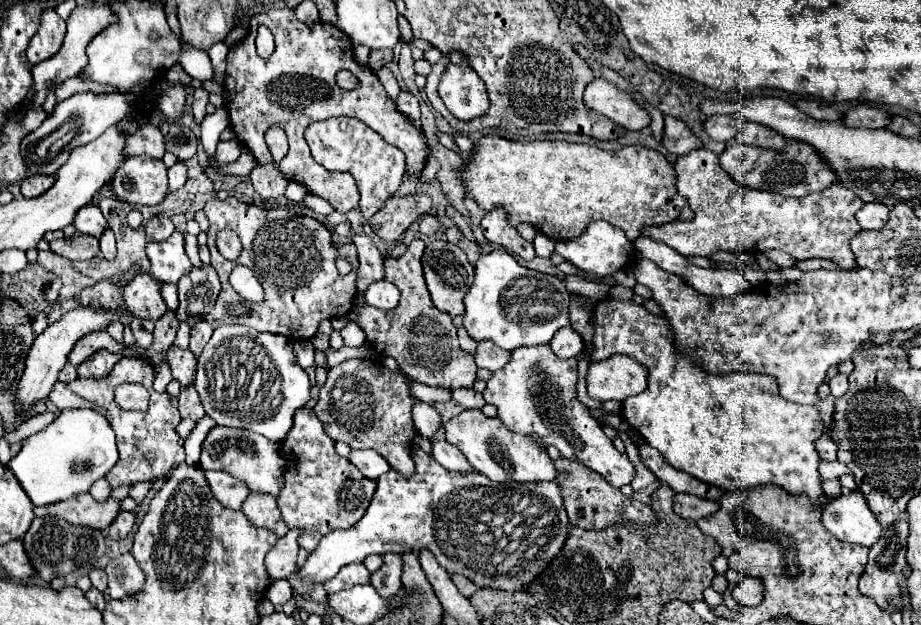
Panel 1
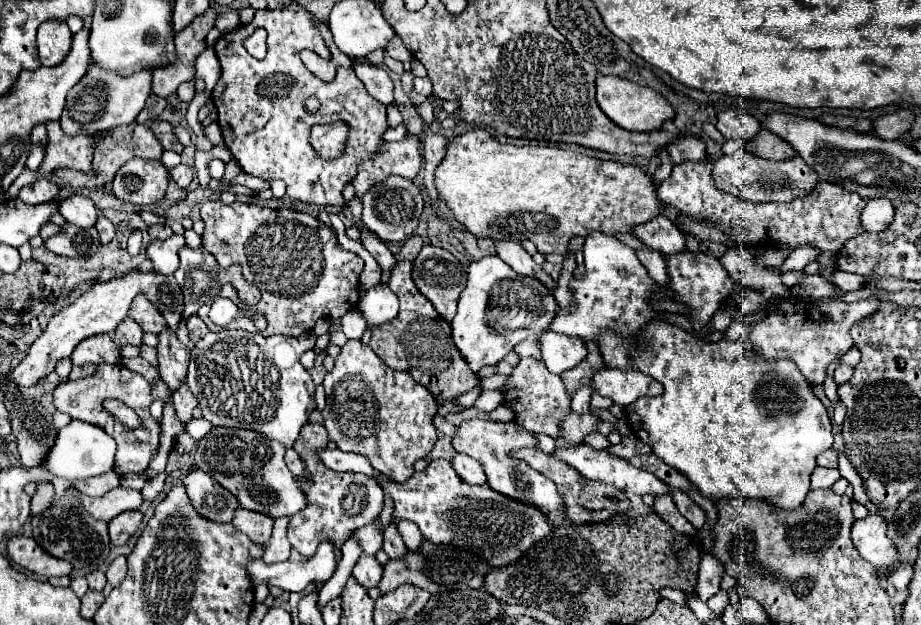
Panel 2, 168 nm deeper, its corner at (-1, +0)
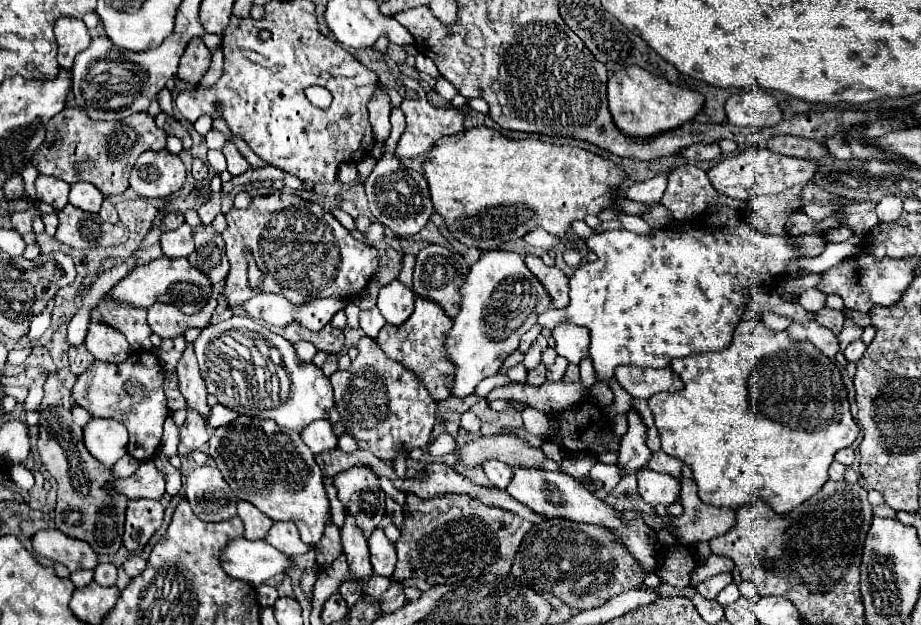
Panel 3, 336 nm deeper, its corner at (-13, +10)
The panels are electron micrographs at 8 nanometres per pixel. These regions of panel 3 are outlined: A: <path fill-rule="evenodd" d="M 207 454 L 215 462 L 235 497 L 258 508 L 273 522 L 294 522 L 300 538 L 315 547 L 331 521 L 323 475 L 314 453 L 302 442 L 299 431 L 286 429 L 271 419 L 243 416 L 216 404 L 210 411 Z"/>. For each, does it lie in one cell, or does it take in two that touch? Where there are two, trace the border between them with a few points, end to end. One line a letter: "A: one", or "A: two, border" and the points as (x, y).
A: two, border (240, 415), (226, 425), (220, 425), (210, 430)

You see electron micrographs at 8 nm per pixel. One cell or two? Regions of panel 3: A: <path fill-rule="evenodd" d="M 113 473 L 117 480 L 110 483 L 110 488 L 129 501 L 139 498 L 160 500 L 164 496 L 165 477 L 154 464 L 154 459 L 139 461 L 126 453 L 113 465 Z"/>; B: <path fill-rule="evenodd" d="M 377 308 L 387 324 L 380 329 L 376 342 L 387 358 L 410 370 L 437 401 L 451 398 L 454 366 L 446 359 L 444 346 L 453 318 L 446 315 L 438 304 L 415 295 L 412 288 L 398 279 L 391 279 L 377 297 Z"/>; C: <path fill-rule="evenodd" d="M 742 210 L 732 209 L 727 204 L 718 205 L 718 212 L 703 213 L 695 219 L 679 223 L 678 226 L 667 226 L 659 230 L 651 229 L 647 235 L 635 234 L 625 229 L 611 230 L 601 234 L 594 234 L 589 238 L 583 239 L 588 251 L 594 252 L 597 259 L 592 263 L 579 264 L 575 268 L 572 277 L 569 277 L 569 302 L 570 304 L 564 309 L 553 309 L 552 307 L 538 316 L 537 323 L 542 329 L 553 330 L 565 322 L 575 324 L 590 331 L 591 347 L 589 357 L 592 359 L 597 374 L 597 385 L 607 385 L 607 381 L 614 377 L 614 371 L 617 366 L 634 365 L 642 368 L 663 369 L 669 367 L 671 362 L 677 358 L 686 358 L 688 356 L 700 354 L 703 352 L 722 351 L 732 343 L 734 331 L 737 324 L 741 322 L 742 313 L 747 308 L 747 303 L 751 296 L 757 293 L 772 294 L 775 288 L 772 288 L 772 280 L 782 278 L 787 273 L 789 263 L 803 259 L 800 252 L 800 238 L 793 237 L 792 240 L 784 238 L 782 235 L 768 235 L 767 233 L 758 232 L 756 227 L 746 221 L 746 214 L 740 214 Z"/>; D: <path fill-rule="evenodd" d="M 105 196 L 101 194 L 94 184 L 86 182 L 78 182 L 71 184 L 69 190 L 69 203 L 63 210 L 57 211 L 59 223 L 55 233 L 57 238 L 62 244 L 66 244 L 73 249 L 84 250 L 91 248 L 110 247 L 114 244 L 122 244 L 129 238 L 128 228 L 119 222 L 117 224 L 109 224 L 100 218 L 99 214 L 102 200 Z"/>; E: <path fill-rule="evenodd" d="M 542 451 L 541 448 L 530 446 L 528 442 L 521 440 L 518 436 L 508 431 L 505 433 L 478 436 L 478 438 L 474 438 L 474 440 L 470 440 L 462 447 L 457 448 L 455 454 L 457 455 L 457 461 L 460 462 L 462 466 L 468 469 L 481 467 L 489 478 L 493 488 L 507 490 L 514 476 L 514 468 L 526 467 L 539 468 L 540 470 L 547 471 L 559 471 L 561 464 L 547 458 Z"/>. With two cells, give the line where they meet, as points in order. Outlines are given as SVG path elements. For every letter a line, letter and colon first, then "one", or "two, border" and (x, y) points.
A: two, border (140, 461), (133, 473), (117, 479)
B: two, border (416, 296), (414, 298), (413, 311), (400, 325), (387, 324)
C: one
D: two, border (69, 203), (86, 211), (94, 211), (96, 213)
E: two, border (480, 466), (493, 458), (506, 463), (512, 469)

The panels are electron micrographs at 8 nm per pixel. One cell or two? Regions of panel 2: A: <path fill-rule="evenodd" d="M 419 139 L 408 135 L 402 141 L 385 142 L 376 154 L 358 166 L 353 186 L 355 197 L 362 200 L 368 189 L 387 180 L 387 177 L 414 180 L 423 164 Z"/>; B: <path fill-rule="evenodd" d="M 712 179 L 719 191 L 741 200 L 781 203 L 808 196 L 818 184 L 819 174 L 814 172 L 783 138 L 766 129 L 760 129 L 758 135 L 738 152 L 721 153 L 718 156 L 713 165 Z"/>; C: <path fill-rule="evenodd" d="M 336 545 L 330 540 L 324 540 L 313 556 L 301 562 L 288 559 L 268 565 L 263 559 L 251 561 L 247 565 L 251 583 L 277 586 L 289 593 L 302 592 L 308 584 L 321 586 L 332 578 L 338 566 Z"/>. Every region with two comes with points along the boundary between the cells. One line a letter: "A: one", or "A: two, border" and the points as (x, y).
A: one
B: two, border (744, 147), (766, 159), (780, 160), (796, 155)
C: one

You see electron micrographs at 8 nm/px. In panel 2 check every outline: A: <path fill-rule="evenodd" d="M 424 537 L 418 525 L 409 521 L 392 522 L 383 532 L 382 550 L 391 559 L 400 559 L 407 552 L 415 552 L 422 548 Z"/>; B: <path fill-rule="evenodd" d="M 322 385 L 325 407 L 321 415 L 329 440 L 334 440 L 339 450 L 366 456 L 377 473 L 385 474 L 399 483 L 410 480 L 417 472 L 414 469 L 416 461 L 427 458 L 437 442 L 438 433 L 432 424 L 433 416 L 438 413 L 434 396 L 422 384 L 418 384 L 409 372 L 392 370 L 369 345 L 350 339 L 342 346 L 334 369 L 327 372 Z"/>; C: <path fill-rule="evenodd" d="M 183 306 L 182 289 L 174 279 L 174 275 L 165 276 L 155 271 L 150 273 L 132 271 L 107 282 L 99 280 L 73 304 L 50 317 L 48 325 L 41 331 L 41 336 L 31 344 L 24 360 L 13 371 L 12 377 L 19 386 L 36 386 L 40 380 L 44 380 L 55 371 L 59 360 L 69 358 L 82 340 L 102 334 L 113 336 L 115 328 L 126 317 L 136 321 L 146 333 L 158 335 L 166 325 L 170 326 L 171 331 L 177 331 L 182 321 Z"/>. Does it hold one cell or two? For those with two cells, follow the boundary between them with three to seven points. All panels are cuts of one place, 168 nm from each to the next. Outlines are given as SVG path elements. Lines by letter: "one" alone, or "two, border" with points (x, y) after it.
A: two, border (396, 522), (397, 531), (409, 551)
B: one
C: two, border (127, 316), (131, 300), (138, 293), (142, 292), (161, 313), (162, 318), (167, 324)

